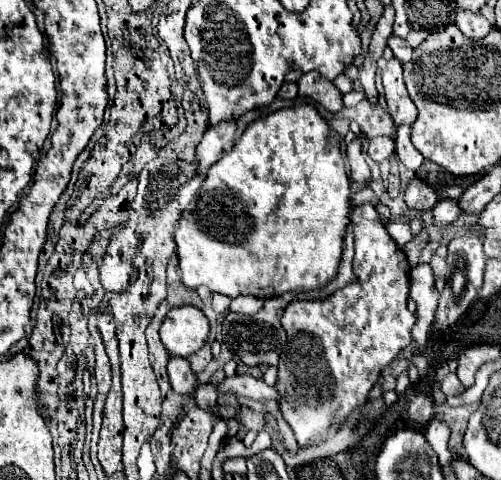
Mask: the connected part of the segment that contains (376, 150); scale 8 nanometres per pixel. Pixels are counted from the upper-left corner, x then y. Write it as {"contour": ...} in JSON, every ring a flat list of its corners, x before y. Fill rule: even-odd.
{"contour":[[376,137,376,139,370,139,370,143,368,143,368,155,376,163,382,163,392,153,394,153,394,139,392,137]]}

